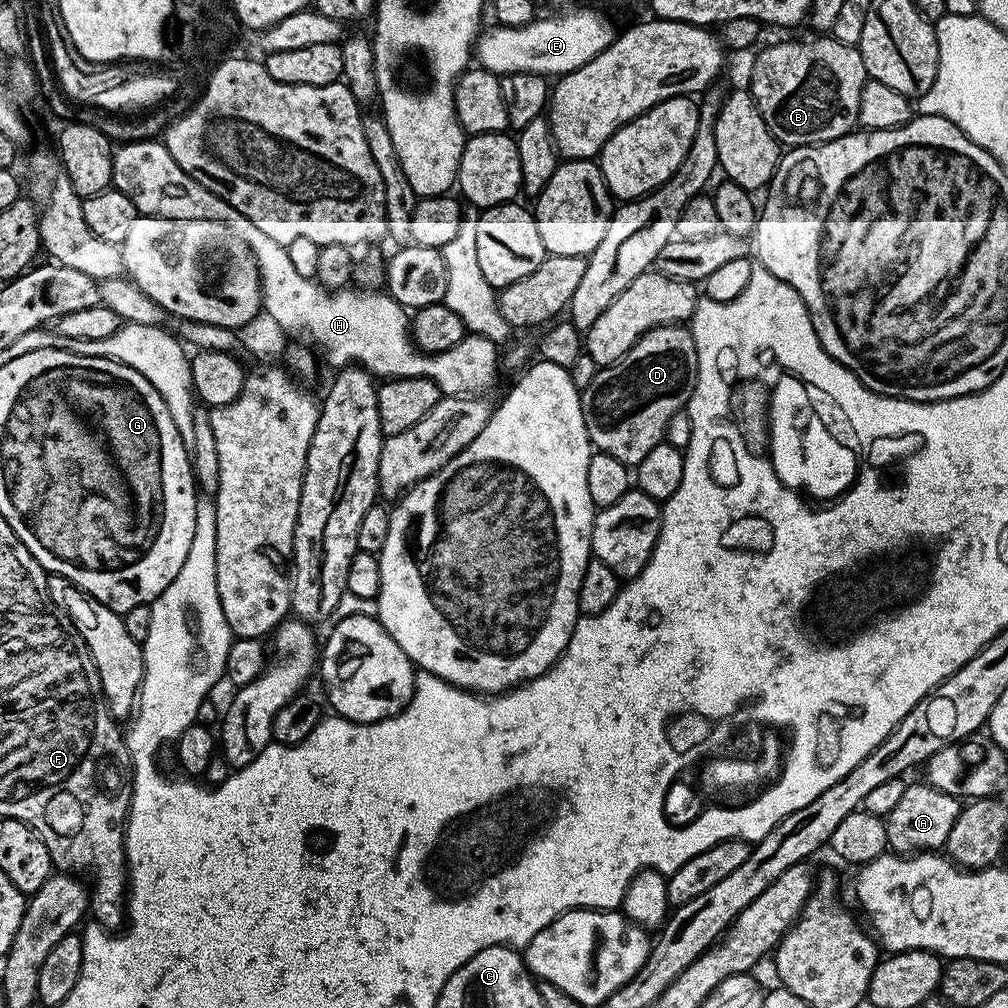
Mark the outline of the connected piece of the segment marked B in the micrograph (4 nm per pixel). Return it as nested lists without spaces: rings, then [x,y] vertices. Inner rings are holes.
[[[831,38],[784,40],[756,56],[750,91],[772,136],[788,148],[825,144],[847,136],[860,119],[862,90],[870,77],[859,47]]]

